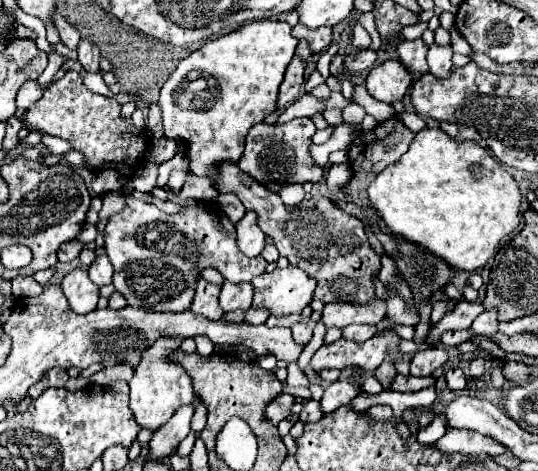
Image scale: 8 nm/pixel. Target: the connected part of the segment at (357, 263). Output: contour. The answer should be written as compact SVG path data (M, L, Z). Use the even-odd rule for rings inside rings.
M221 164L221 168L217 168L215 190L237 194L239 200L247 206L247 210L257 210L261 214L261 218L259 218L261 230L273 240L279 254L285 256L291 266L301 268L307 276L317 280L319 286L313 294L317 300L321 300L325 304L327 302L369 304L371 300L375 300L373 280L375 280L375 270L379 268L379 256L373 252L373 248L369 244L369 238L365 234L365 224L361 220L357 220L355 216L349 216L341 208L337 210L335 204L327 196L315 196L311 200L303 200L297 206L287 206L287 204L283 204L283 200L277 192L265 188L265 184L261 184L261 182L251 180L251 176L241 172L241 168L237 168L237 164Z

